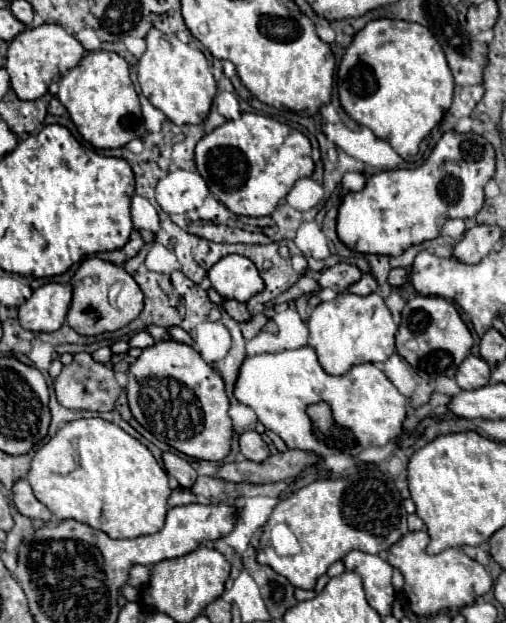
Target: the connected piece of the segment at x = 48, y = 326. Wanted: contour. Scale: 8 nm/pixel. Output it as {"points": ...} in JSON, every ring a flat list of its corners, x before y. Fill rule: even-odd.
{"points":[[49,282,33,292,29,300,19,306,19,320,31,332,55,332,63,326,73,290,69,284]]}

